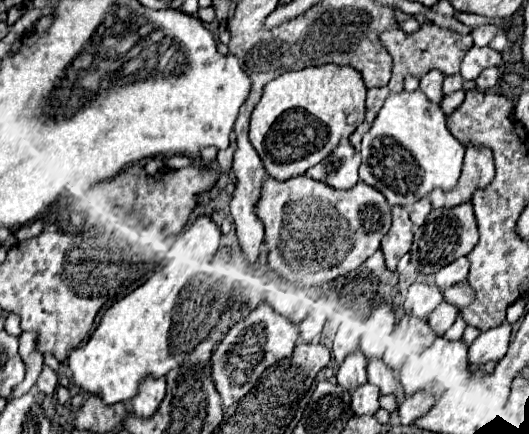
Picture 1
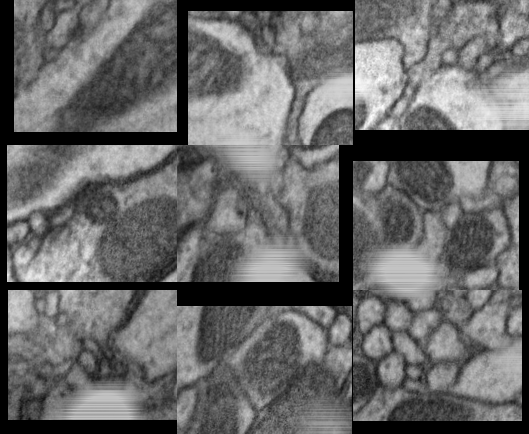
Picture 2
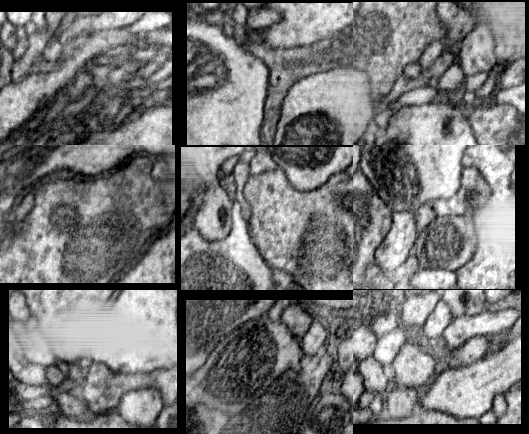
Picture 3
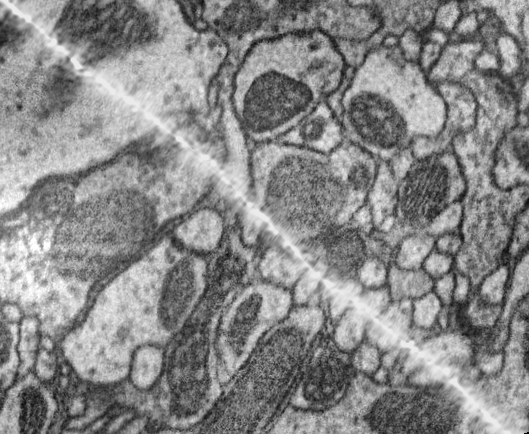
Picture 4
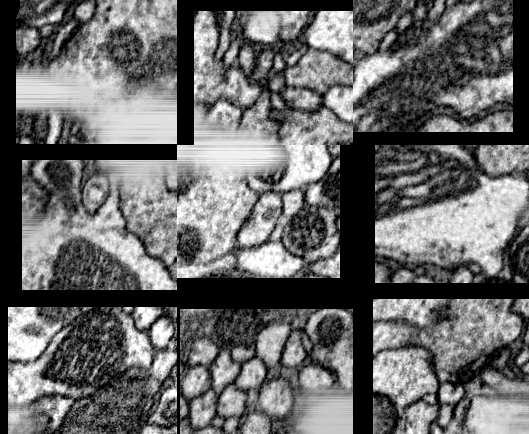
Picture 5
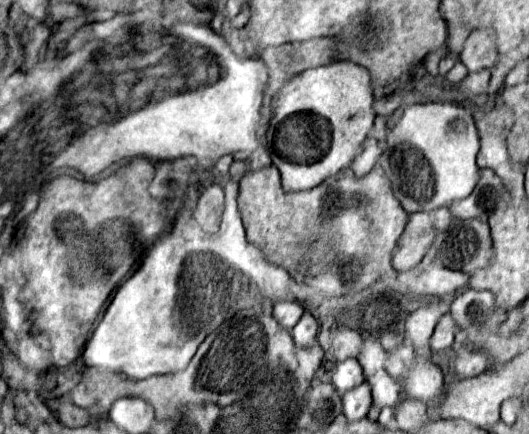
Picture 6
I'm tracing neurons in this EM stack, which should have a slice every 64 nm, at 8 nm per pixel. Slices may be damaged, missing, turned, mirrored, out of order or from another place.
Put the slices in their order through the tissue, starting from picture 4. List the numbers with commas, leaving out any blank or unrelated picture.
4, 1, 2, 3, 6, 5

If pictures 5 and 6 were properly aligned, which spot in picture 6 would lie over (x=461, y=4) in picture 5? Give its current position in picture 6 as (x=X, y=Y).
(x=72, y=56)

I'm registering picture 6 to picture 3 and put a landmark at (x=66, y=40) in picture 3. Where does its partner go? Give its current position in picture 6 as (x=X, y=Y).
(x=71, y=29)

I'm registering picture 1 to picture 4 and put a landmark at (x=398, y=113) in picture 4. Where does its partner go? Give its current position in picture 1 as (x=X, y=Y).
(x=414, y=159)

